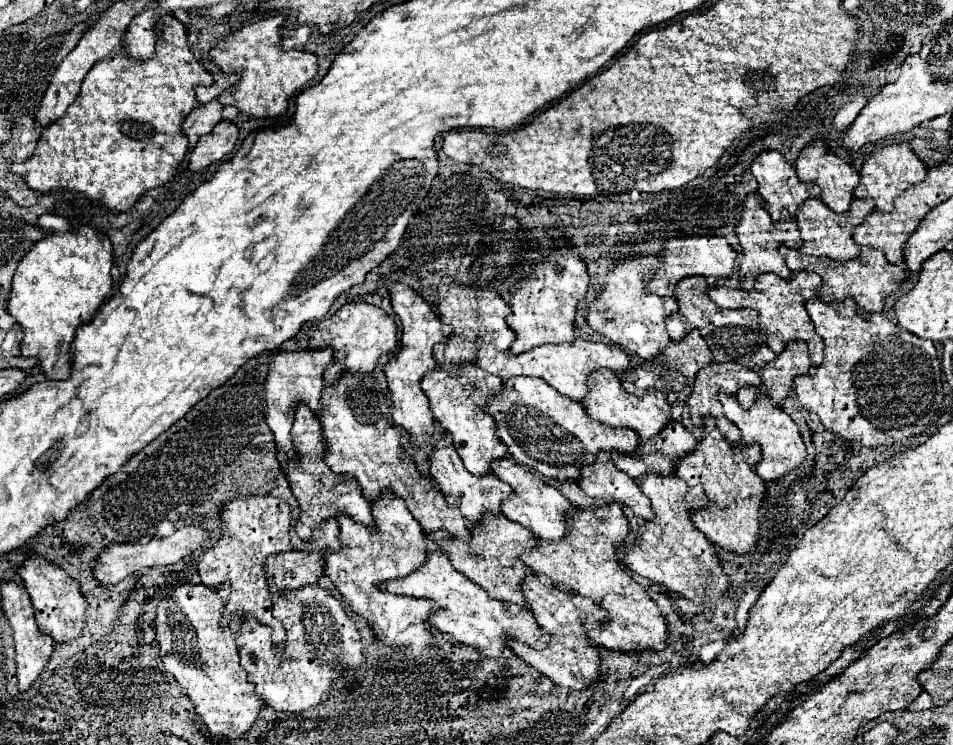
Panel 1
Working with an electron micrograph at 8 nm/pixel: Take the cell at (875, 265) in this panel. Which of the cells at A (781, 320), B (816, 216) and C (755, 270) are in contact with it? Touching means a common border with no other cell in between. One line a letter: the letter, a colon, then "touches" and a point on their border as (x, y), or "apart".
A: touches (813, 273)
B: touches (829, 257)
C: touches (783, 256)

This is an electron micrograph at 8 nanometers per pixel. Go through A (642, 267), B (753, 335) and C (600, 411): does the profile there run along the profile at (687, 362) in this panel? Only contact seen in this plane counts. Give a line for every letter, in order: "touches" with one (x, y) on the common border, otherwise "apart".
A: touches (660, 355)
B: touches (703, 337)
C: touches (644, 392)

